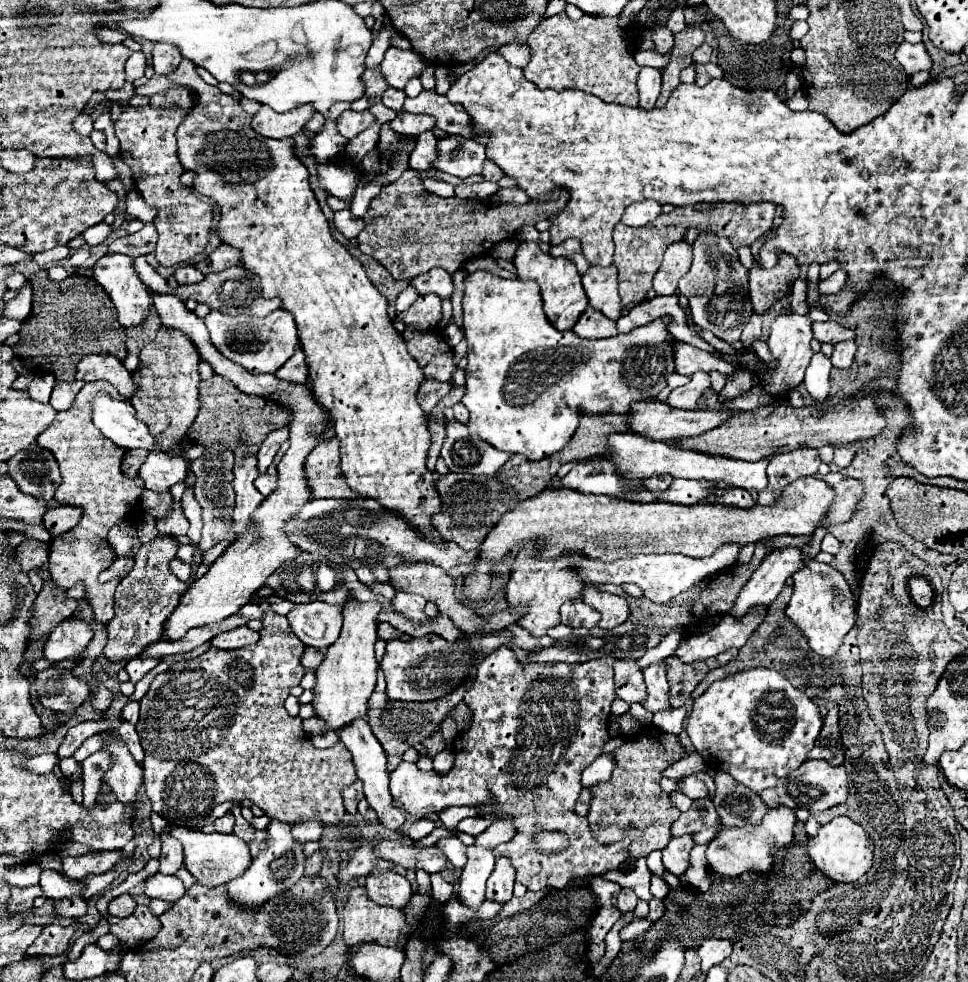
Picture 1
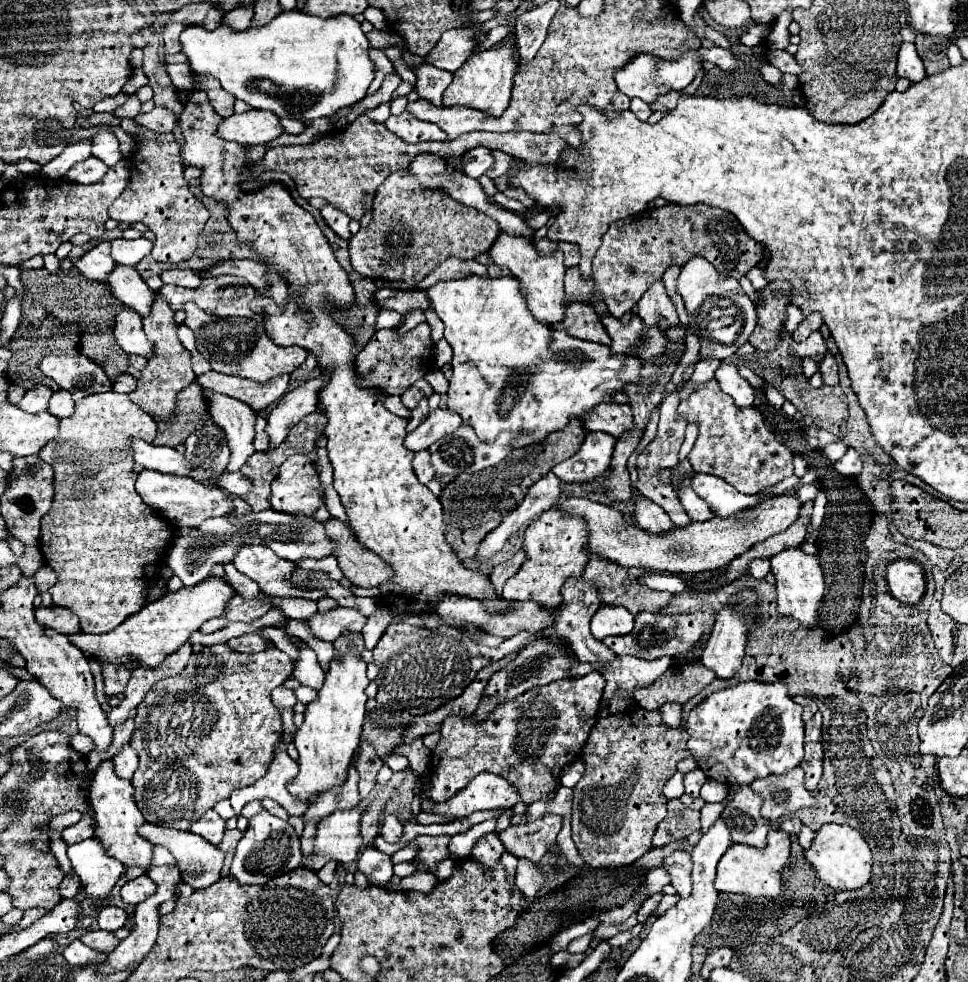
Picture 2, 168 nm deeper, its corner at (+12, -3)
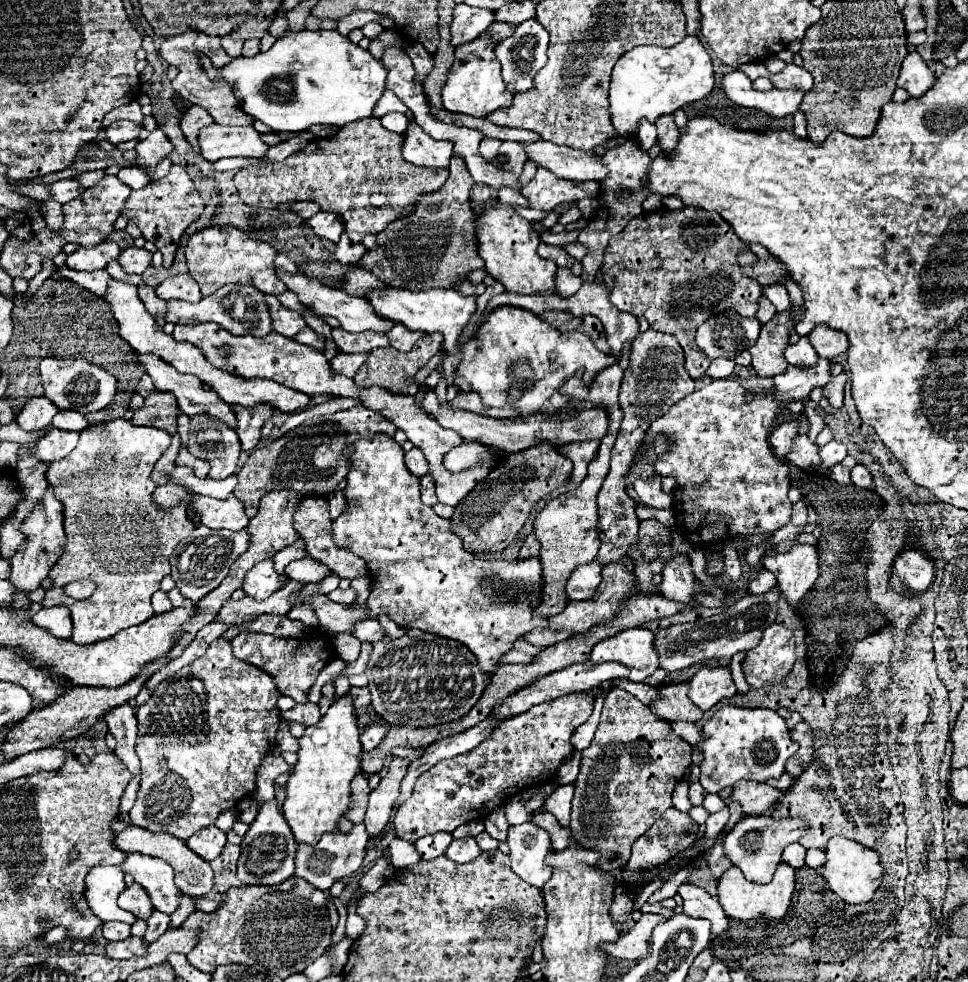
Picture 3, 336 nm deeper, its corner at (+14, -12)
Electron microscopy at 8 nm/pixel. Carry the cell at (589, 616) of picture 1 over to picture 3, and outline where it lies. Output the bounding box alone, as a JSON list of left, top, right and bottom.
[566,563,600,600]

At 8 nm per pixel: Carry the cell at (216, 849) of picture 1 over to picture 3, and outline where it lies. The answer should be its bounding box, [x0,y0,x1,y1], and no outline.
[114,825,214,897]

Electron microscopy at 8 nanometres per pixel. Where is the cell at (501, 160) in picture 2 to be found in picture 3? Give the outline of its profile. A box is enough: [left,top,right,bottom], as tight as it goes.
[492,141,526,175]

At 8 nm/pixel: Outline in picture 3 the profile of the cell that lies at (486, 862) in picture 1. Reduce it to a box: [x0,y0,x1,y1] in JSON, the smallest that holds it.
[506,799,532,825]

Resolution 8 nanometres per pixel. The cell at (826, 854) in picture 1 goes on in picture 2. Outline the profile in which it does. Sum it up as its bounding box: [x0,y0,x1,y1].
[806,824,872,890]

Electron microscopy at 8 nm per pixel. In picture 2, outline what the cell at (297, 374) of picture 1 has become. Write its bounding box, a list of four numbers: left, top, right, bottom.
[198,370,290,414]

